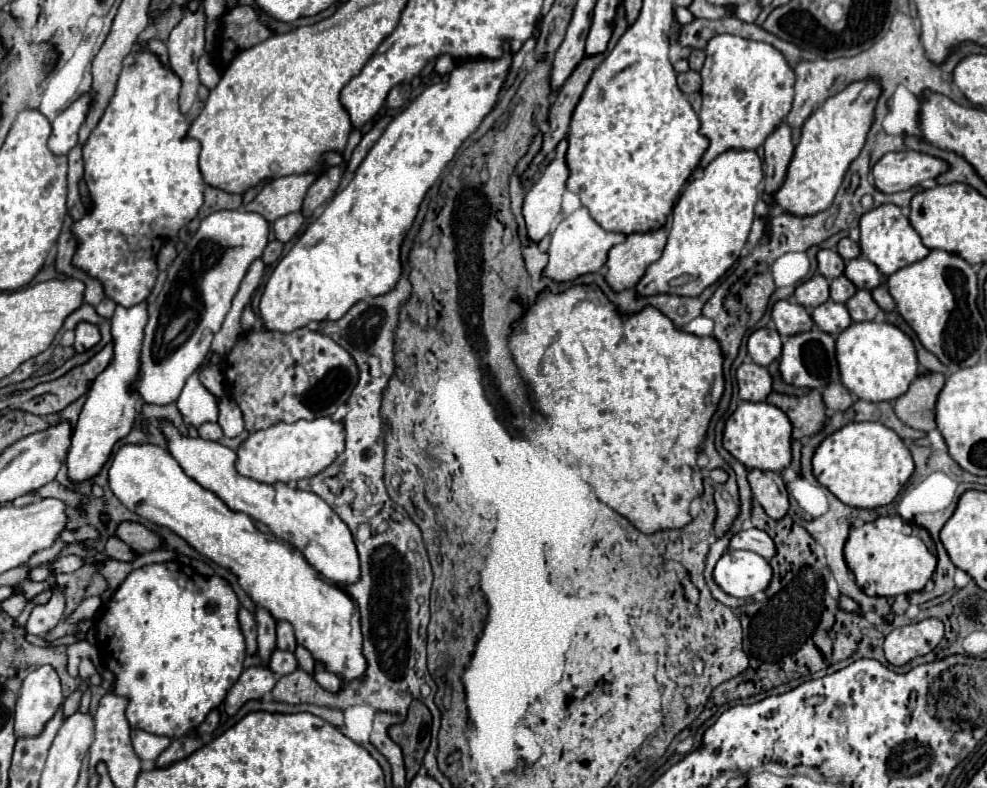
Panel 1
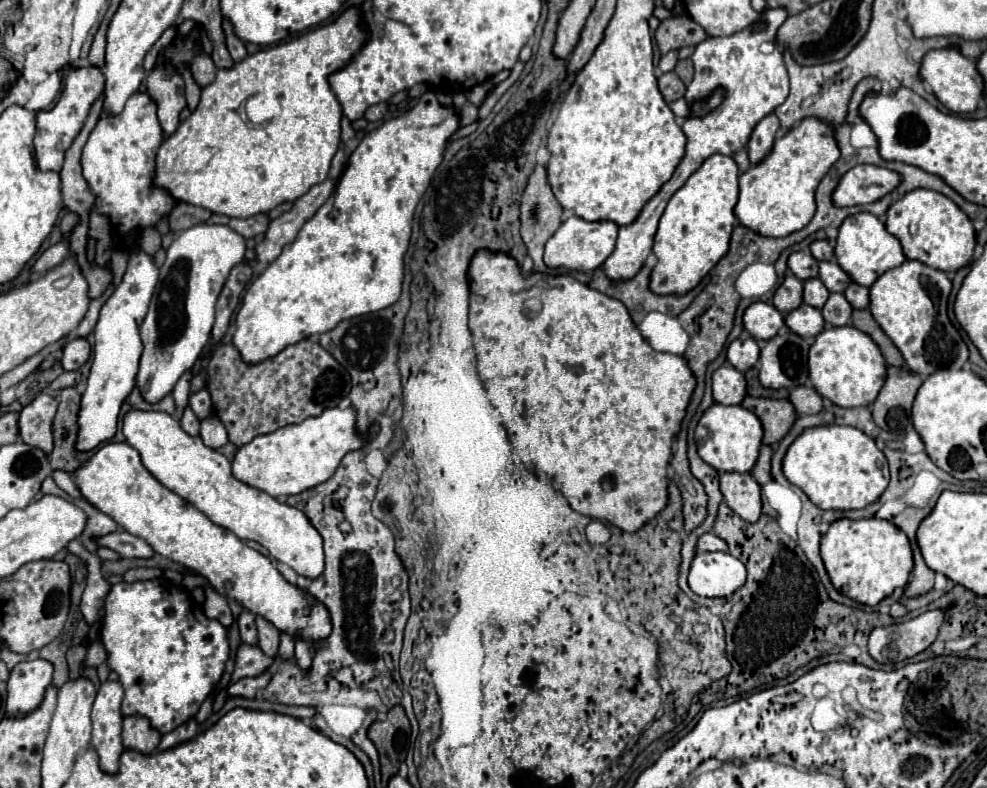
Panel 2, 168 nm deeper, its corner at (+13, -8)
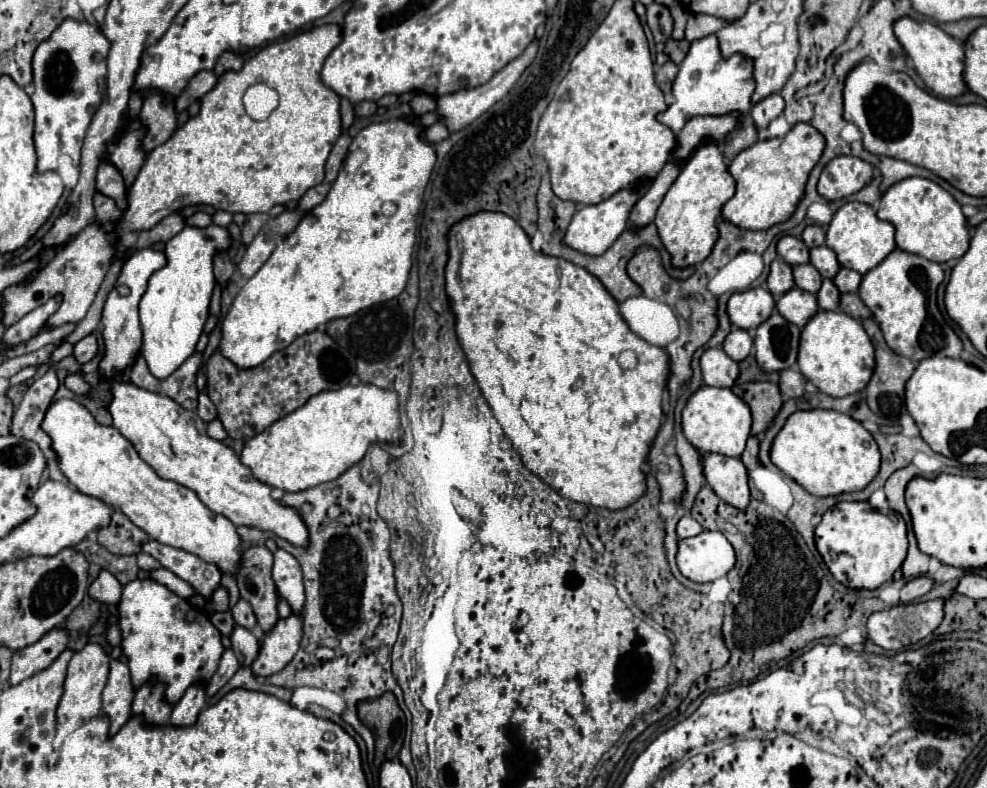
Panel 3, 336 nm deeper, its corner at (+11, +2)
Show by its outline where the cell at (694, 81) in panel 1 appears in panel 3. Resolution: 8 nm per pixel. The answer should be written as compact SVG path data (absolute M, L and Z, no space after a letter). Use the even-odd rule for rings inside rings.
M666 62L658 72L656 72L656 84L660 86L660 90L664 94L670 94L670 88L672 88L672 82L674 82L674 76L678 74L678 66L674 62Z

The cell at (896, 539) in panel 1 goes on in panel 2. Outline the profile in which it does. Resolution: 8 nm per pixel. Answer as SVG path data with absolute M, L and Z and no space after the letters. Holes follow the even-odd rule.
M878 518L832 522L820 544L820 554L836 590L866 606L876 606L892 596L894 588L904 588L914 570L908 536L892 522Z

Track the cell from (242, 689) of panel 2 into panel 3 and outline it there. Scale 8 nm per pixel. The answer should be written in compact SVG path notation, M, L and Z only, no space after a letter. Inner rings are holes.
M290 614L288 618L280 618L272 626L272 630L266 632L266 636L260 644L260 652L258 652L256 660L252 662L252 672L256 676L264 676L264 678L280 672L294 658L294 654L298 652L300 640L302 640L302 614Z

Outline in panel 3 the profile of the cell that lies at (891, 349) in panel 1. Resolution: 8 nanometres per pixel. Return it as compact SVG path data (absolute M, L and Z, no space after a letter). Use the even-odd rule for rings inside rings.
M818 310L802 328L798 346L798 366L804 378L810 380L820 392L828 396L848 396L850 392L860 392L866 388L866 380L870 380L870 372L874 372L874 346L856 318L844 314L842 310Z

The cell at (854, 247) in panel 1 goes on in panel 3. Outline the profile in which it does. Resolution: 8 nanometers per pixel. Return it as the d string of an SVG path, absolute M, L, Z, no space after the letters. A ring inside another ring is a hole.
M814 224L814 226L806 226L804 232L802 232L802 240L808 248L814 248L814 246L822 246L824 244L824 230Z

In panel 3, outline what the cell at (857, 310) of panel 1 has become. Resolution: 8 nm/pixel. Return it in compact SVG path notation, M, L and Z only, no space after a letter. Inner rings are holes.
M824 280L818 290L818 306L822 310L836 310L838 300L840 300L840 292L838 292L838 288L834 288L834 282Z

